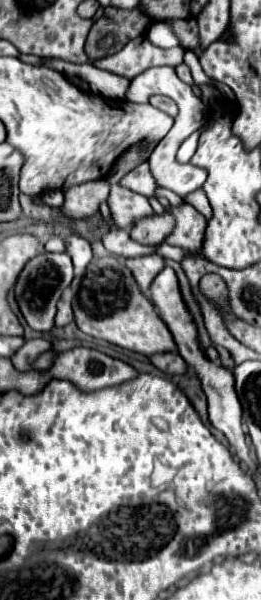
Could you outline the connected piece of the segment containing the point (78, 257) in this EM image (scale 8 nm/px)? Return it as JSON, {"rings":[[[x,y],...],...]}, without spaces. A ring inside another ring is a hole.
{"rings":[[[71,235],[71,237],[65,241],[65,245],[67,245],[67,253],[69,253],[71,259],[73,259],[75,273],[81,275],[81,273],[85,271],[85,267],[87,267],[87,265],[91,263],[91,259],[93,259],[91,243],[89,243],[87,239],[83,239],[83,237]]]}

